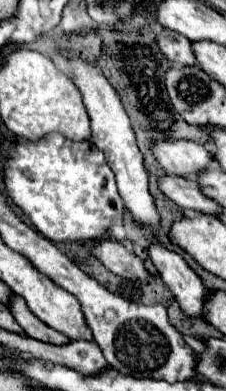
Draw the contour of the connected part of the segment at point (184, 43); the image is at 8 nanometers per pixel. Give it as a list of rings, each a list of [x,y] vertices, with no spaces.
[[[159,31],[157,33],[157,43],[161,45],[161,51],[177,65],[195,65],[197,63],[197,57],[193,53],[193,47],[189,43],[187,37],[183,35],[177,35],[173,31]]]

